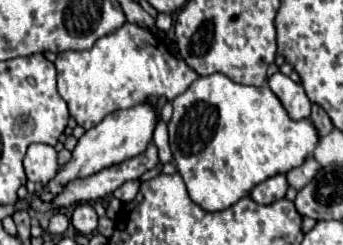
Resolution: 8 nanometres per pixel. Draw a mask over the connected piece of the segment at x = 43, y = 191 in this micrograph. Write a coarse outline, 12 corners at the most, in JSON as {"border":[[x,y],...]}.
{"border":[[150,104],[108,114],[34,194],[52,202],[70,180],[138,156],[152,142]]}

